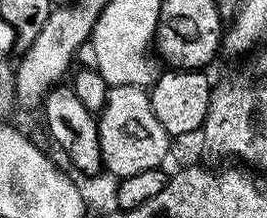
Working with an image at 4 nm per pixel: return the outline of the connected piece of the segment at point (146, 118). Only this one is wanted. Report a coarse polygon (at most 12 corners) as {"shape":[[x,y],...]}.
{"shape":[[108,88],[98,114],[103,167],[115,179],[158,169],[173,139],[151,94]]}

